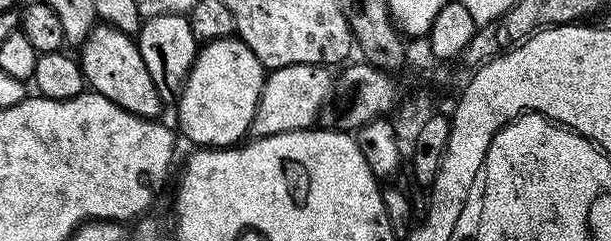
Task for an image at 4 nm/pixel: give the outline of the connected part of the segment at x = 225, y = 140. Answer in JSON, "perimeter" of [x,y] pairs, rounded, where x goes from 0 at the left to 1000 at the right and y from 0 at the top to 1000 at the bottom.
{"perimeter":[[[388,154],[357,162],[347,178],[331,183],[326,224],[306,324],[306,349],[291,402],[293,527],[309,589],[332,618],[363,618],[390,598],[411,539],[411,506],[427,402],[427,369],[434,324],[434,286],[421,237],[414,237],[414,203],[401,191]]]}

